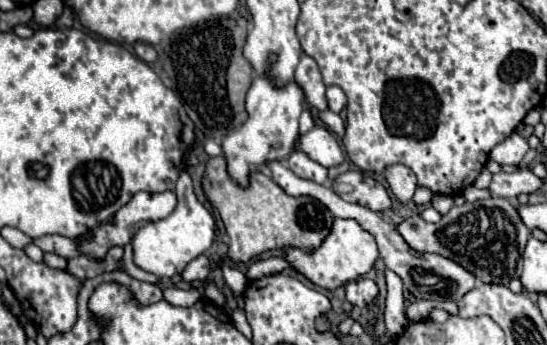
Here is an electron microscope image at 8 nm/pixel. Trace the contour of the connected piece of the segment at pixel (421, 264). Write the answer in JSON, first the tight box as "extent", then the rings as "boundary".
{"extent":[268,161,476,301],"boundary":[[[272,161],[268,163],[270,171],[272,171],[272,179],[292,197],[300,197],[300,195],[310,195],[310,197],[316,197],[320,203],[324,203],[334,217],[352,217],[356,221],[360,221],[360,225],[364,225],[364,229],[368,229],[376,241],[378,241],[378,249],[380,249],[380,257],[384,259],[386,267],[392,269],[404,283],[404,287],[416,297],[416,299],[422,299],[422,301],[448,301],[448,299],[454,299],[458,301],[460,297],[464,297],[474,285],[476,285],[476,277],[472,277],[472,273],[468,273],[466,269],[462,269],[460,265],[456,265],[454,261],[448,261],[446,257],[440,257],[436,253],[412,253],[412,249],[408,249],[408,245],[404,245],[404,239],[396,233],[394,225],[392,223],[386,223],[382,221],[374,211],[370,209],[364,209],[362,205],[356,205],[356,203],[348,203],[344,199],[340,199],[332,189],[328,189],[326,185],[318,185],[314,181],[308,181],[308,179],[300,179],[296,177],[284,163],[280,161]]]}

